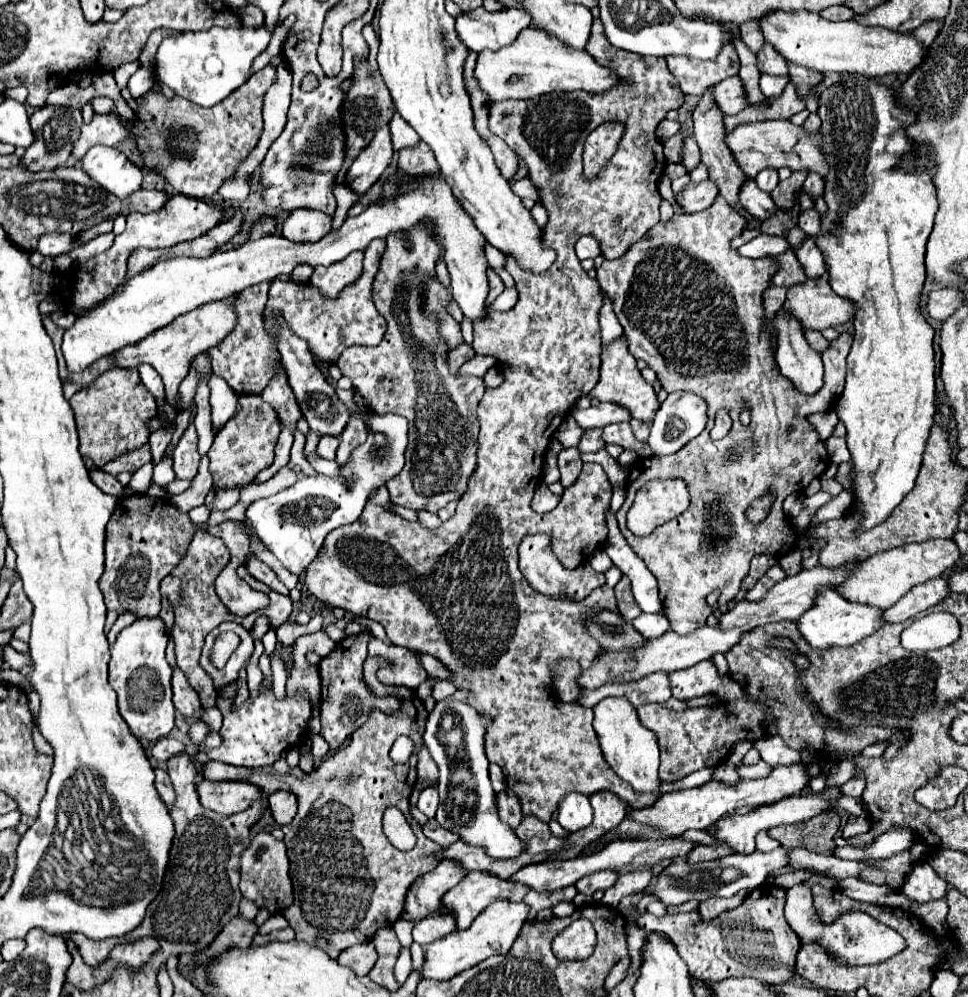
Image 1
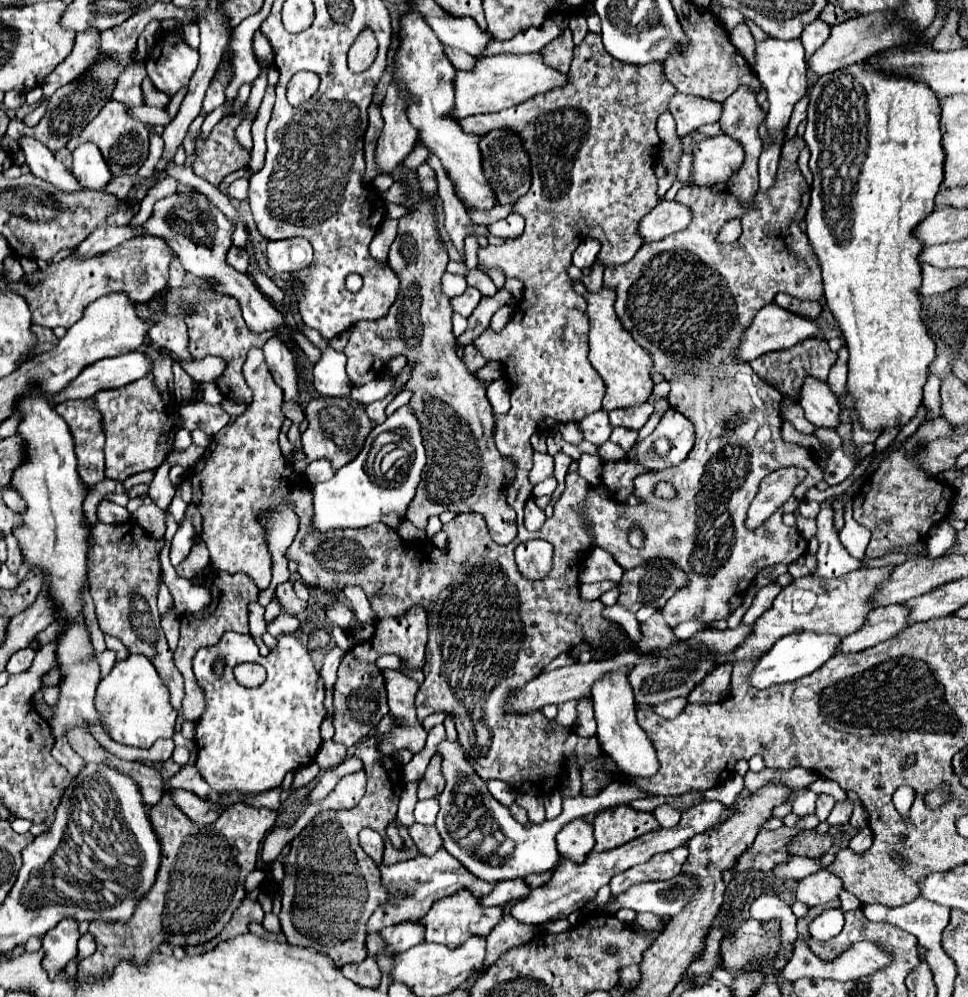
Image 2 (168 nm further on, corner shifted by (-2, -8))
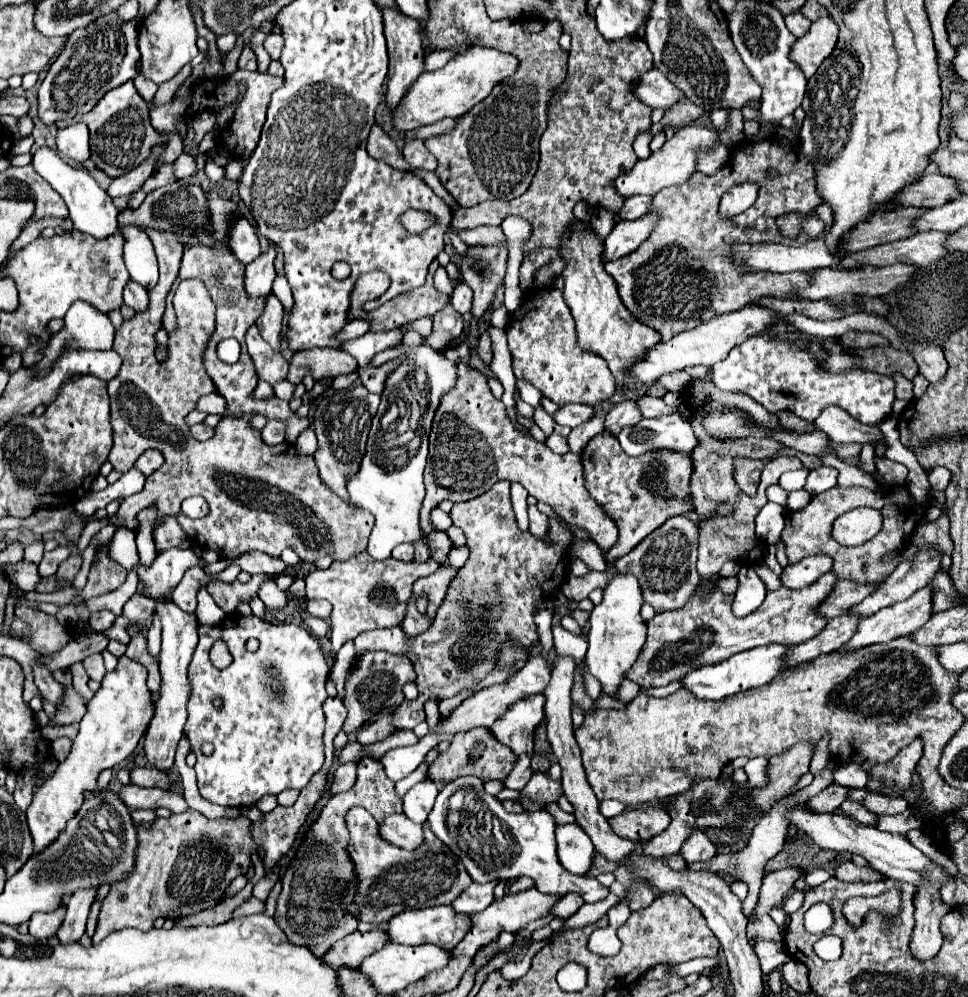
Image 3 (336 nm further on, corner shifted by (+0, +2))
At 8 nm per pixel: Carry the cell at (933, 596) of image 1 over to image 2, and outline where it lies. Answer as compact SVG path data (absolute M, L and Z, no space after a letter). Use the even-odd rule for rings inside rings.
M891 604L891 606L879 606L875 608L875 614L867 618L867 626L859 628L855 634L849 634L841 642L841 652L859 652L865 648L871 648L875 644L885 642L887 638L897 636L905 630L907 618L911 616L911 610L903 604Z

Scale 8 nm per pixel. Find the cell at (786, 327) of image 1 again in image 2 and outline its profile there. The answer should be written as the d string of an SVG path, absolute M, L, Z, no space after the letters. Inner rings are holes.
M805 378L801 392L799 392L799 404L805 410L805 418L813 422L819 428L835 428L837 426L837 414L839 404L835 402L835 396L831 394L827 382L819 378Z

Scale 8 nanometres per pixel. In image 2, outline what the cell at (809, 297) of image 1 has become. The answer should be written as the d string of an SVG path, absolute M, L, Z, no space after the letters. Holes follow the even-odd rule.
M771 302L763 310L759 310L759 314L751 322L747 334L743 334L743 342L739 346L739 360L749 362L749 360L753 360L753 358L757 358L761 354L767 354L767 352L791 348L791 346L815 336L817 330L819 330L819 324L815 320L799 316L799 314L795 314L791 310L785 310L785 308L777 306L775 302Z

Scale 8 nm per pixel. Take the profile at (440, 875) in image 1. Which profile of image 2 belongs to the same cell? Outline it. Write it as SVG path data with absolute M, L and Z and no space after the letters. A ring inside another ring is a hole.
M407 920L407 922L399 922L395 926L383 928L381 934L387 942L385 952L403 952L403 950L409 950L411 946L423 942L423 930L425 930L425 926L419 920Z

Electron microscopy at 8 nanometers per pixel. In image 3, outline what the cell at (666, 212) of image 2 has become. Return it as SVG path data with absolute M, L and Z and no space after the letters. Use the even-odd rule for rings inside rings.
M649 212L633 222L617 222L611 234L603 242L603 262L617 260L621 256L631 254L635 248L641 246L641 242L649 236L653 224L657 224L657 214Z

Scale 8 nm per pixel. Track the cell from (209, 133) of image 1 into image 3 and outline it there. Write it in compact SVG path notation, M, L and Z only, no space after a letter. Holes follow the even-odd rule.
M183 152L181 156L175 160L175 164L173 164L173 174L175 174L177 180L189 178L189 176L193 174L193 170L195 170L195 160L185 152Z

